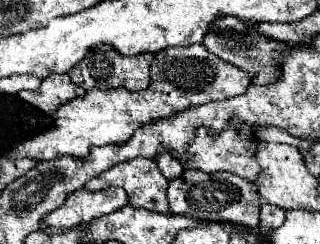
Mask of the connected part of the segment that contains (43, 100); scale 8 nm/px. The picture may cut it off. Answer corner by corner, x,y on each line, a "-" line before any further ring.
50,75
50,77
42,79
40,89
34,89
34,91
24,89
24,91
18,91
16,95
22,101
52,115
54,111
58,111
58,107
62,107
70,99
84,95
84,89
74,85
68,75

